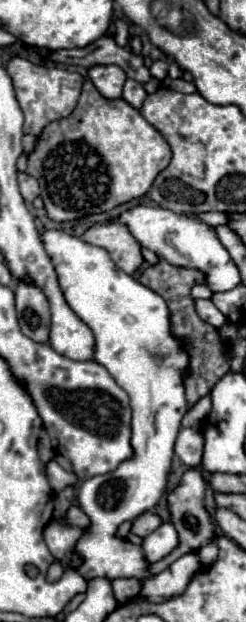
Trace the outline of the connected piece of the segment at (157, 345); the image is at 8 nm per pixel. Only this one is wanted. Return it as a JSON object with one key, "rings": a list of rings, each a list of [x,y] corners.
{"rings":[[[44,230],[42,232],[42,242],[46,248],[46,254],[50,256],[60,288],[66,296],[66,302],[70,308],[82,318],[94,332],[96,346],[94,346],[94,356],[96,362],[102,364],[114,380],[130,394],[130,404],[132,404],[132,448],[134,448],[134,458],[122,462],[114,472],[102,474],[88,478],[80,484],[78,488],[78,504],[90,518],[90,526],[84,528],[84,540],[76,544],[76,552],[84,556],[84,564],[76,568],[80,576],[86,580],[92,578],[138,578],[146,586],[146,598],[152,602],[164,602],[170,600],[178,594],[184,592],[188,586],[190,578],[200,570],[200,558],[198,554],[190,552],[186,556],[180,556],[176,562],[172,562],[164,572],[158,576],[148,574],[148,560],[144,558],[144,552],[140,546],[134,546],[132,542],[118,538],[118,526],[126,520],[138,518],[142,512],[150,510],[156,506],[158,498],[162,496],[162,490],[168,482],[168,472],[172,468],[172,458],[174,458],[174,440],[180,432],[180,422],[182,416],[188,412],[188,402],[186,402],[186,392],[184,392],[184,372],[188,372],[188,352],[184,352],[184,344],[172,336],[172,320],[168,316],[168,306],[166,300],[152,292],[148,286],[140,284],[136,278],[126,274],[124,270],[116,268],[112,264],[112,258],[108,252],[100,246],[92,246],[84,242],[82,238],[76,238],[72,234],[66,234],[62,230]]]}

